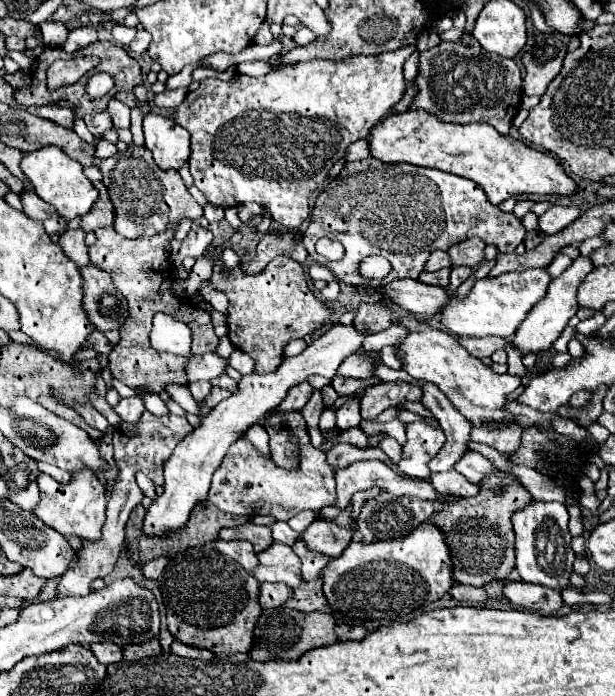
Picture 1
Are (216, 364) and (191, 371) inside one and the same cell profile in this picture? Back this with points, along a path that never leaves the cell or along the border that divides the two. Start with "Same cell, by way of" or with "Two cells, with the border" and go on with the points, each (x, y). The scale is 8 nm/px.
Same cell, by way of (204, 371)

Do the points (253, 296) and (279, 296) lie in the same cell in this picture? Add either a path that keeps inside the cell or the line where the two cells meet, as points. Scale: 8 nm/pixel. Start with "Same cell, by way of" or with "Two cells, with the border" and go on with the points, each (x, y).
Same cell, by way of (265, 289)

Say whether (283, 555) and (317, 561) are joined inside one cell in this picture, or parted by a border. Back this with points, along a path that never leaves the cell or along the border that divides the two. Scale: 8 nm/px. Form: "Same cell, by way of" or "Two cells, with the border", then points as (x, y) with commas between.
Two cells, with the border (292, 546), (294, 553), (296, 553), (296, 555), (298, 555), (299, 557), (299, 562), (301, 562), (301, 576), (305, 582)

